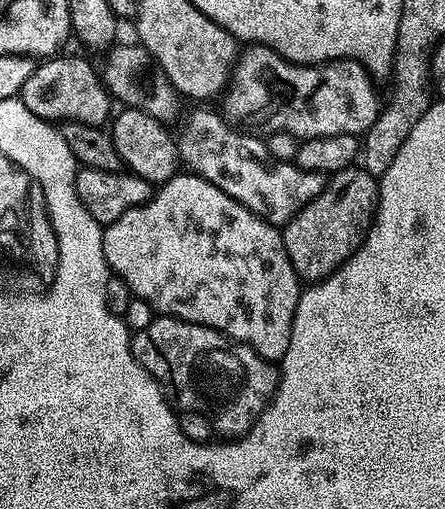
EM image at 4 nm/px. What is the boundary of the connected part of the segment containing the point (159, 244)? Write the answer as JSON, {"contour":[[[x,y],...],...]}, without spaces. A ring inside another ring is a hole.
{"contour":[[[176,174],[167,184],[161,185],[149,200],[124,214],[120,214],[120,218],[116,218],[114,224],[105,225],[102,233],[102,245],[104,246],[106,265],[110,267],[113,275],[119,276],[130,287],[137,299],[151,304],[155,313],[175,316],[177,320],[187,320],[193,324],[203,324],[206,328],[229,336],[231,340],[239,344],[248,345],[260,358],[271,362],[281,362],[288,350],[288,342],[292,338],[292,318],[296,314],[300,295],[300,278],[288,258],[288,250],[284,250],[281,231],[275,225],[260,219],[255,212],[248,210],[240,202],[236,202],[236,198],[224,194],[224,190],[212,186],[212,182],[208,182],[202,176],[182,175]]]}

